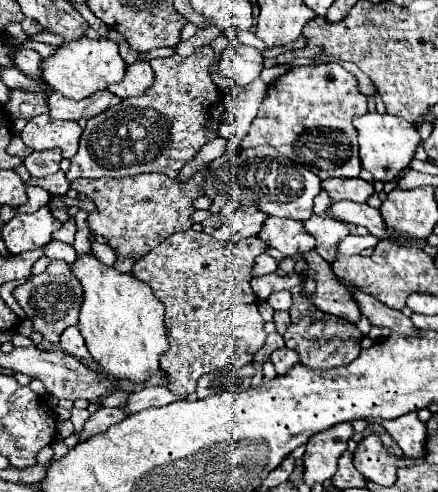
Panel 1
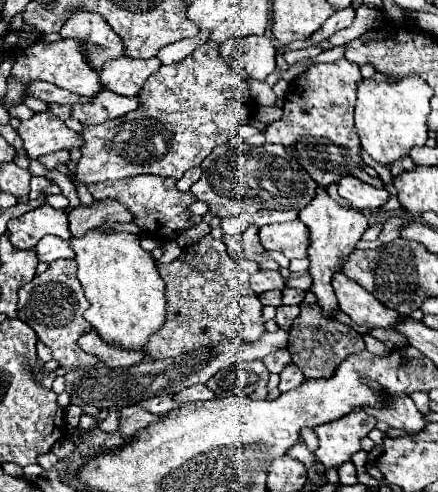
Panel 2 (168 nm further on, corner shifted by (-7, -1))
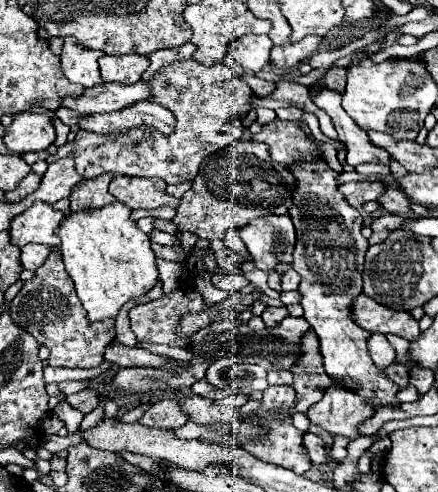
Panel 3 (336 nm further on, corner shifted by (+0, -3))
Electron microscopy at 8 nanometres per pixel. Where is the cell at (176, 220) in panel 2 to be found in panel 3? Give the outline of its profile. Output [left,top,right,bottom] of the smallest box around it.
[109,175,179,209]

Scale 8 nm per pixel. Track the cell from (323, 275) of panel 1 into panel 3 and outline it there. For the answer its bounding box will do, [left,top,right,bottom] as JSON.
[353,295,421,341]

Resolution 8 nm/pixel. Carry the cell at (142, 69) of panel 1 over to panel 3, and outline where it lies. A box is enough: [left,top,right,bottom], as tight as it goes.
[99,55,147,83]

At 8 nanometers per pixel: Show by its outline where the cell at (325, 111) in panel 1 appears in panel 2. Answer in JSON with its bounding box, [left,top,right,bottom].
[266,59,362,187]

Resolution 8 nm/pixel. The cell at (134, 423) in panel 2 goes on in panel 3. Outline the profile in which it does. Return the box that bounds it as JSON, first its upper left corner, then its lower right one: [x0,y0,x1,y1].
[141,399,189,429]

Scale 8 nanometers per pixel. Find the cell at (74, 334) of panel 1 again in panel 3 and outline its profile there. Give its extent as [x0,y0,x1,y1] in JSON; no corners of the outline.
[105,343,169,367]

